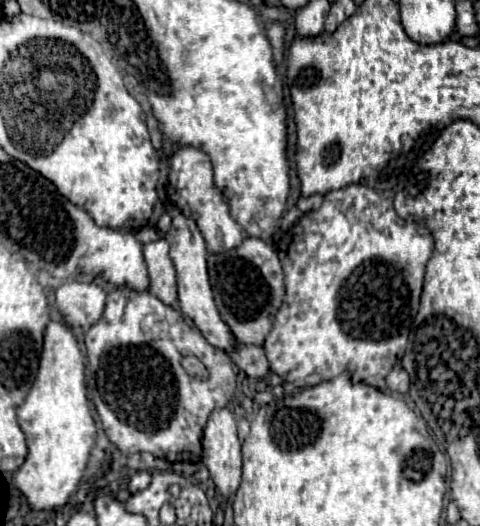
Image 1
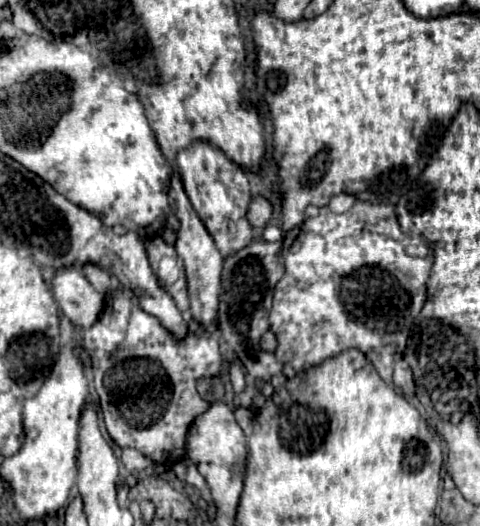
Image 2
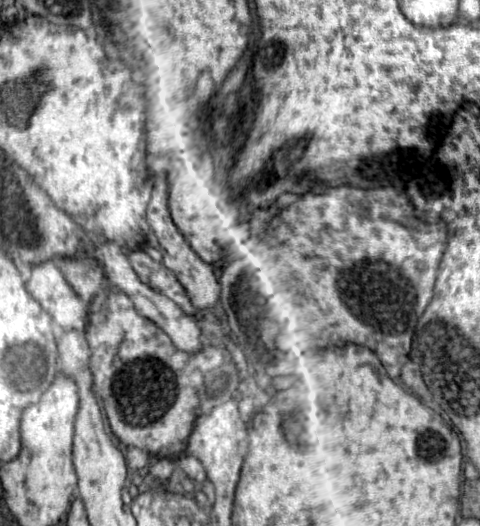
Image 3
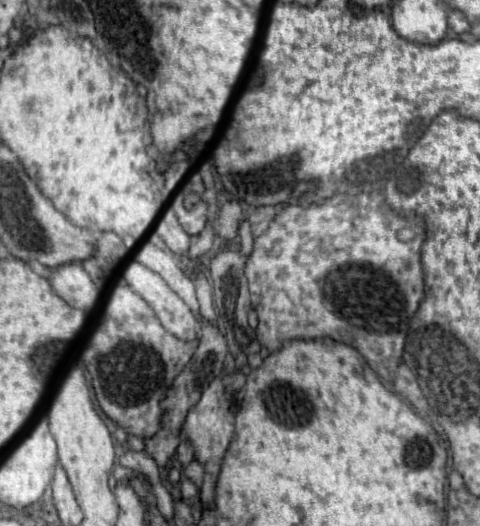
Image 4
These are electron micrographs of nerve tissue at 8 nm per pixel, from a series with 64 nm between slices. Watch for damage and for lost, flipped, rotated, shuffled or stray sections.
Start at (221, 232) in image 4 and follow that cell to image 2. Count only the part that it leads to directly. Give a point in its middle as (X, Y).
(259, 213)

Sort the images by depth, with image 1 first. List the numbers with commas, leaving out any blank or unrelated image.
1, 2, 3, 4

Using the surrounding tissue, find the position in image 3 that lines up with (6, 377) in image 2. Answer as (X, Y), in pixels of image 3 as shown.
(4, 387)

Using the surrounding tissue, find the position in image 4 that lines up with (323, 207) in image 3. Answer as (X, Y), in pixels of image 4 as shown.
(323, 211)

